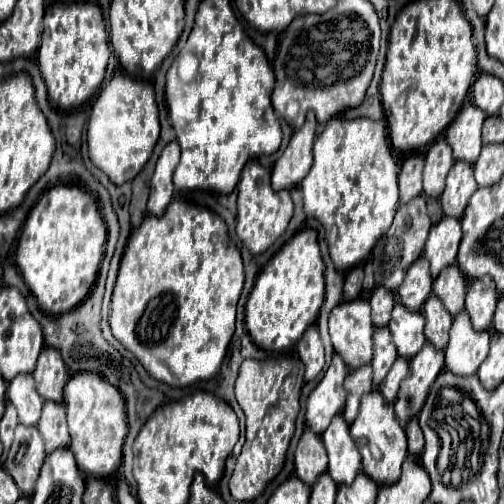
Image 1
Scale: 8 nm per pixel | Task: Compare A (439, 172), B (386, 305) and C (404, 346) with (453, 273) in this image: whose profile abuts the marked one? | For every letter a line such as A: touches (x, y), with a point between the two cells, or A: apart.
A: apart
B: apart
C: apart

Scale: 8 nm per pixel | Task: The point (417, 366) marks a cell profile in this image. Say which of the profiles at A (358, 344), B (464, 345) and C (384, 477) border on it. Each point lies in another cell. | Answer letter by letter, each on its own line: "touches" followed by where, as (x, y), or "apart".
A: apart
B: touches (444, 359)
C: touches (397, 417)

